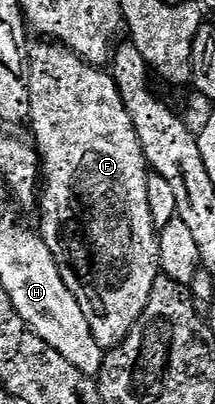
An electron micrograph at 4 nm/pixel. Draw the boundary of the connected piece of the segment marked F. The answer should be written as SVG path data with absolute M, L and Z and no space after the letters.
M59 50L45 51L35 71L26 75L30 137L41 167L37 233L49 248L67 290L73 292L77 304L81 304L81 312L85 312L85 320L89 320L97 344L106 352L126 340L149 300L151 289L161 277L159 239L150 216L147 191L149 167L116 87L113 84L103 86L96 67L70 52Z

